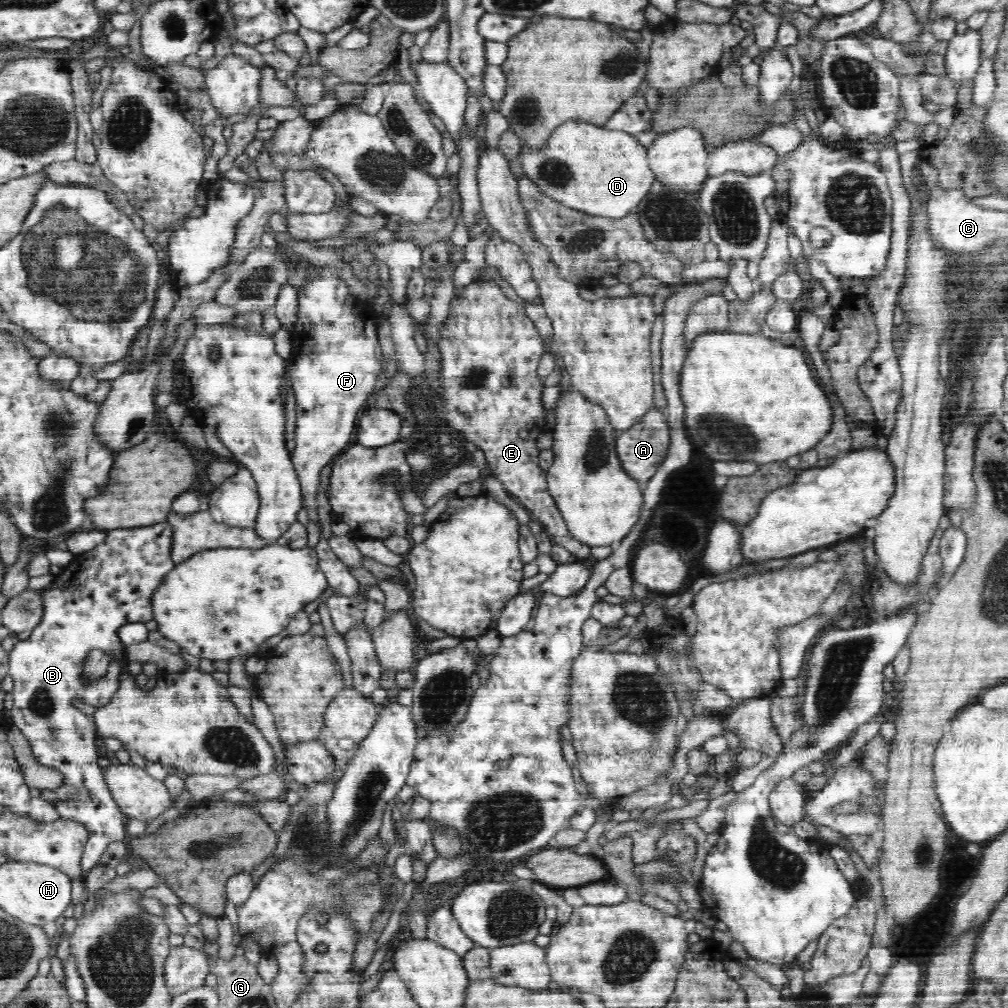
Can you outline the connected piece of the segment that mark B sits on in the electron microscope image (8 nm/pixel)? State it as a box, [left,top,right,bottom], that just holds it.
[8,521,177,877]

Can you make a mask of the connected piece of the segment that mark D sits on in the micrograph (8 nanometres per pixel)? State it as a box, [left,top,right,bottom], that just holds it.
[519,120,655,219]

